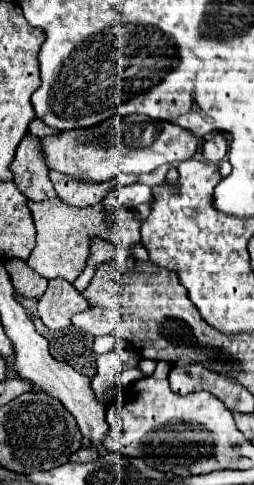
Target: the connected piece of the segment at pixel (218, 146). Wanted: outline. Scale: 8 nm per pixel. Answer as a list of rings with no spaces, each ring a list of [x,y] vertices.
[[[213,134],[205,144],[203,144],[203,158],[209,162],[219,162],[227,154],[227,140],[223,134]]]

